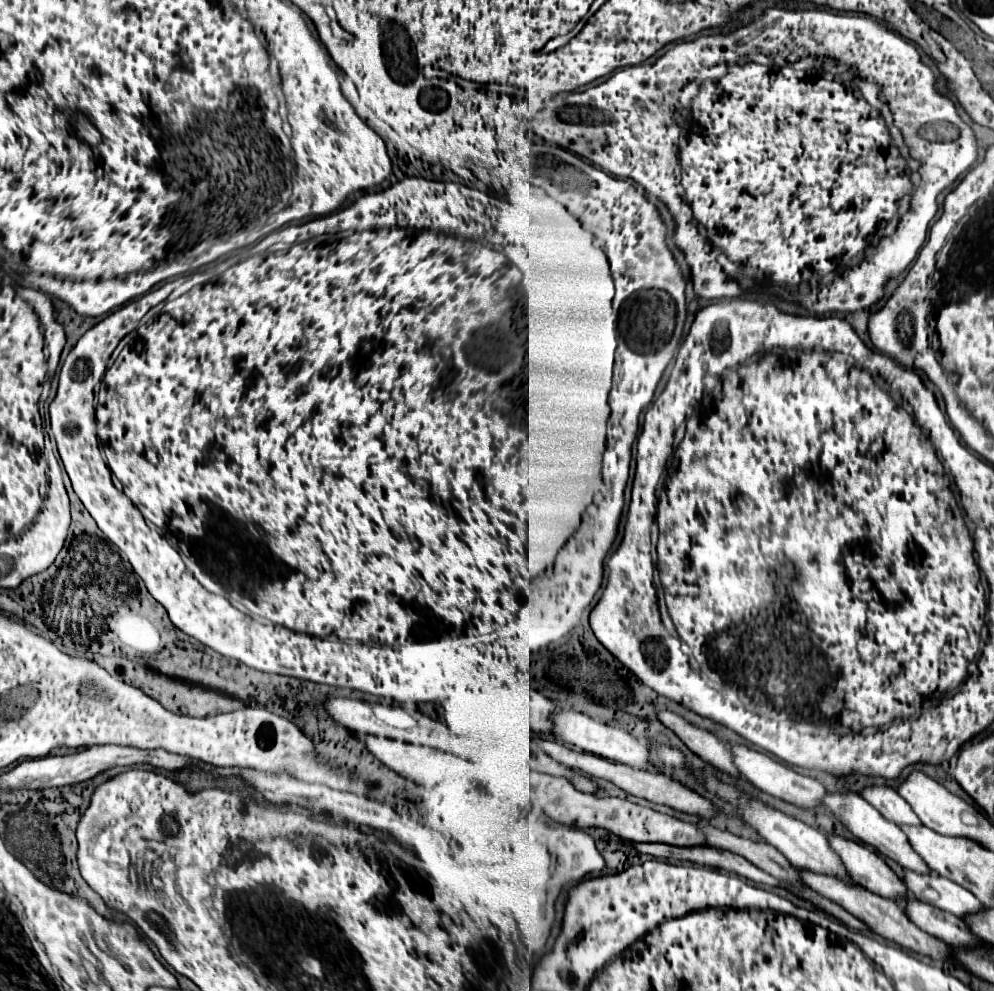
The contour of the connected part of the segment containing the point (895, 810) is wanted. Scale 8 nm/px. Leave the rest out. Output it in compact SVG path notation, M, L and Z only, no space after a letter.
M872 786L860 792L886 820L898 826L920 826L918 816L912 812L910 804L892 788L886 786Z

